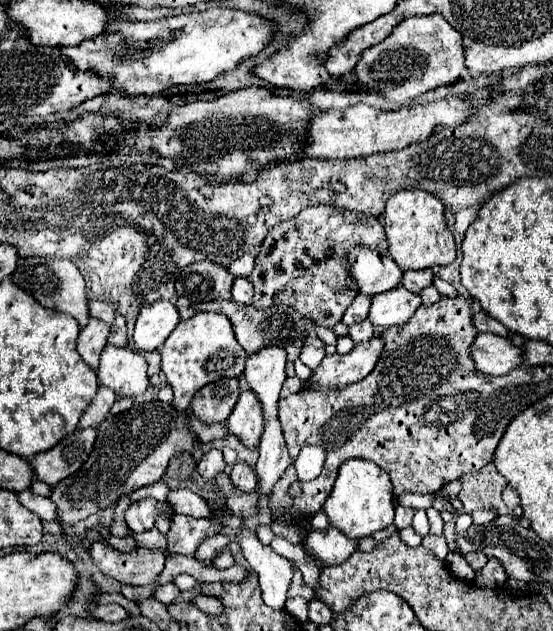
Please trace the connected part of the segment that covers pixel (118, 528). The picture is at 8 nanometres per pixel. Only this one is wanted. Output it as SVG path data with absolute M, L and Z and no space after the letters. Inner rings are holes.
M125 496L125 498L121 498L119 502L117 502L117 506L115 506L115 516L113 516L113 522L109 524L109 526L102 526L111 532L111 535L121 536L121 538L125 538L127 536L127 524L125 524L125 512L127 512L127 508L131 506L131 500Z

